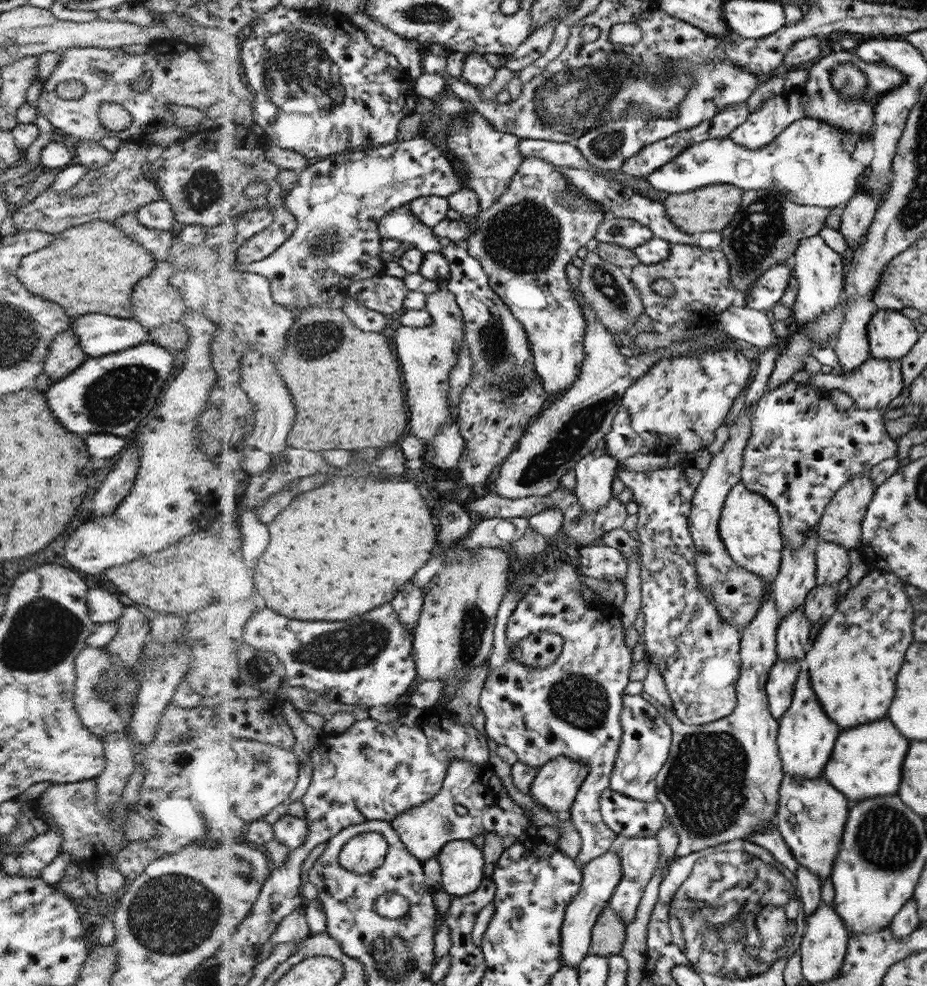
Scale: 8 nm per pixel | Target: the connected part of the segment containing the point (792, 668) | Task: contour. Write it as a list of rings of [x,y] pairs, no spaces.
[[[778,658],[769,672],[765,688],[768,690],[770,713],[777,719],[785,715],[792,706],[794,683],[800,674],[801,661],[798,659],[783,661]]]

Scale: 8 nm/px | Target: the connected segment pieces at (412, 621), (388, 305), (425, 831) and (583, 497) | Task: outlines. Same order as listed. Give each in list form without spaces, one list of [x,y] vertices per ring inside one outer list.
[[[410,580],[410,584],[406,584],[406,588],[402,588],[402,592],[398,594],[398,600],[392,602],[399,612],[402,622],[407,624],[411,631],[416,632],[421,619],[426,602],[427,589],[427,587],[420,586]]]
[[[384,272],[374,278],[357,280],[349,292],[360,304],[376,312],[393,315],[405,311],[404,300],[410,294],[410,287],[403,278]]]
[[[463,758],[453,760],[445,786],[436,798],[406,811],[391,823],[408,848],[423,861],[439,856],[443,847],[452,841],[471,840],[489,832],[495,832],[502,838],[515,836],[520,839],[525,837],[530,827],[536,827],[524,809],[510,799],[492,764],[472,764]]]
[[[604,441],[577,464],[575,493],[587,512],[602,509],[613,499],[612,482],[621,467],[621,462],[606,453]]]

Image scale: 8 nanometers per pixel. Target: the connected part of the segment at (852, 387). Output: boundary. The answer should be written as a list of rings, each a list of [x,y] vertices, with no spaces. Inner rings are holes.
[[[870,356],[856,370],[847,372],[845,375],[836,376],[832,373],[822,373],[809,375],[807,371],[802,370],[794,373],[792,378],[794,382],[808,385],[811,384],[817,389],[831,391],[833,389],[843,390],[854,399],[856,409],[882,409],[889,408],[889,403],[905,390],[905,379],[902,376],[901,361],[879,359]]]

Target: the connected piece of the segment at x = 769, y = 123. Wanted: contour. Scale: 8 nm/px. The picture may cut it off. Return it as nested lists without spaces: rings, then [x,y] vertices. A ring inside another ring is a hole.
[[[843,50],[828,54],[808,69],[808,76],[807,83],[797,90],[764,101],[758,110],[749,114],[749,118],[744,124],[741,124],[727,137],[749,149],[764,148],[772,143],[790,124],[802,118],[817,117],[818,120],[824,120],[828,124],[849,130],[851,134],[855,134],[858,138],[870,138],[875,123],[874,115],[876,114],[873,104],[884,92],[896,89],[902,86],[902,83],[906,83],[907,78],[902,72],[884,63],[863,61],[854,50]],[[840,63],[854,63],[863,72],[863,75],[866,75],[866,91],[862,95],[848,97],[848,95],[842,95],[834,89],[832,76],[837,64]]]

